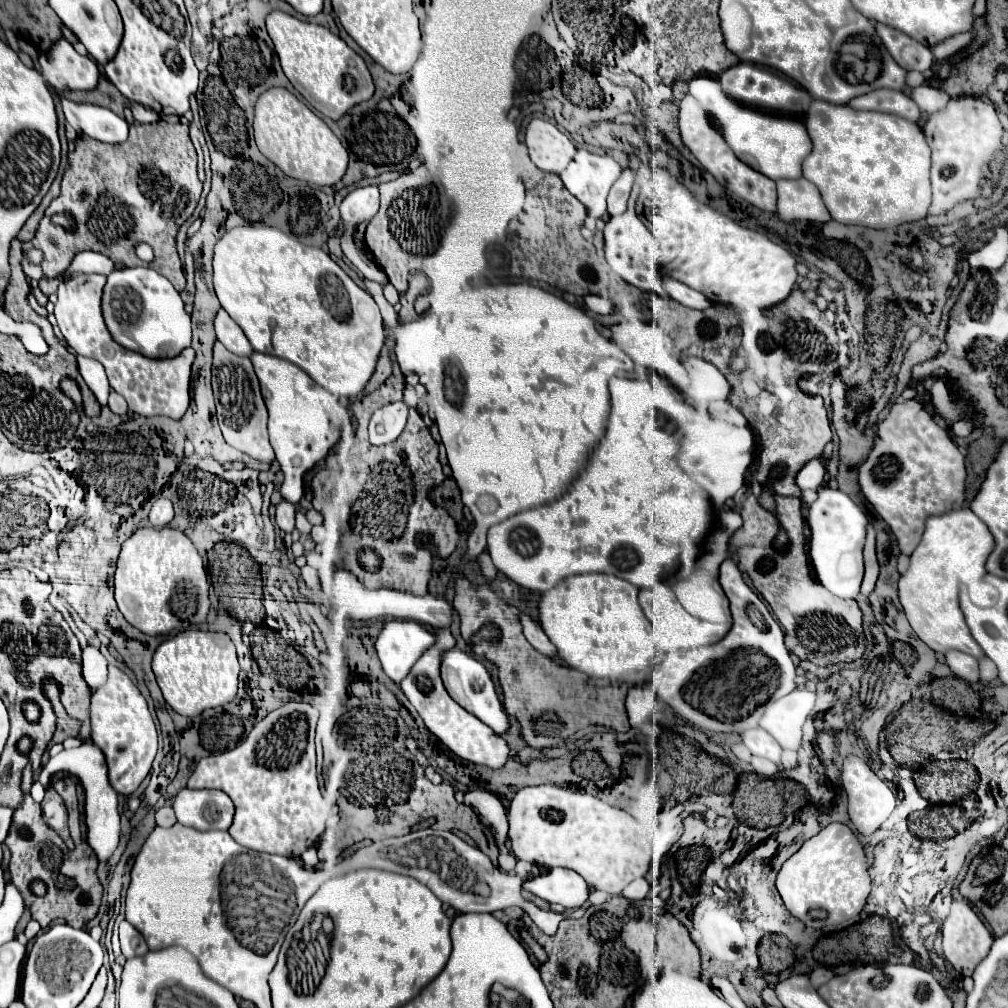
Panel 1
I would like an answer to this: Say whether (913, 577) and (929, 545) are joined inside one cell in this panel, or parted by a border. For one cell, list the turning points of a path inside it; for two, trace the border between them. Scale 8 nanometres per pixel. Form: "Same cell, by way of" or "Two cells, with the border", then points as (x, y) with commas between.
Same cell, by way of (920, 561)

